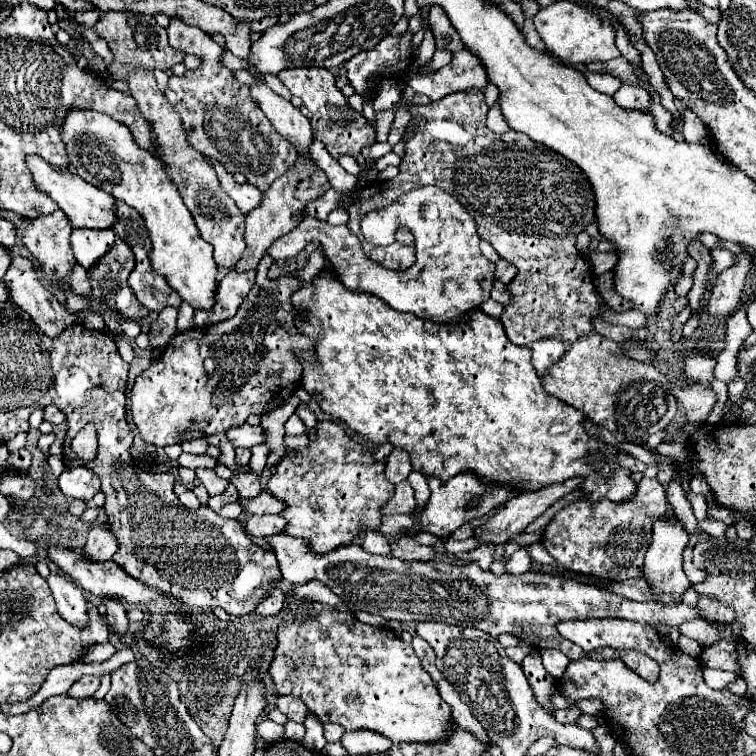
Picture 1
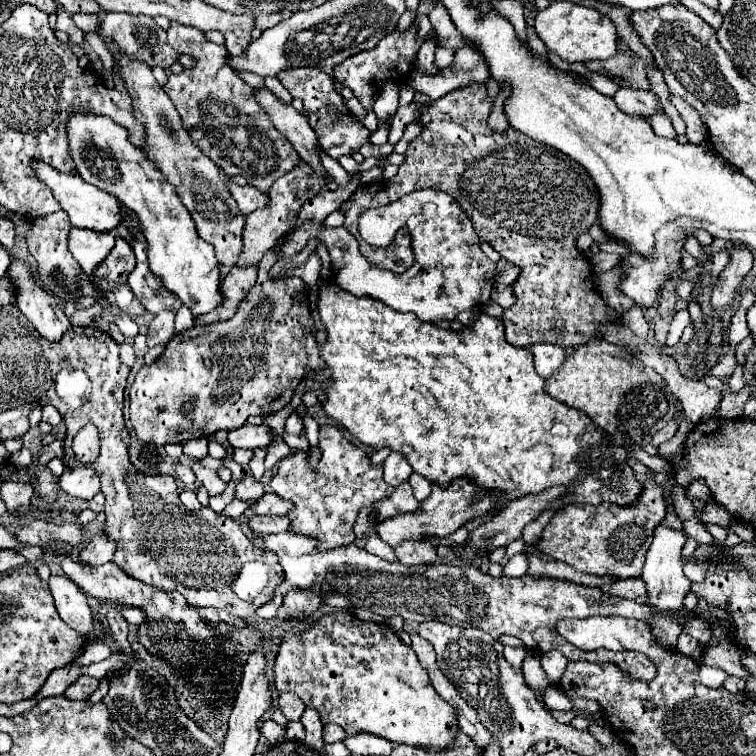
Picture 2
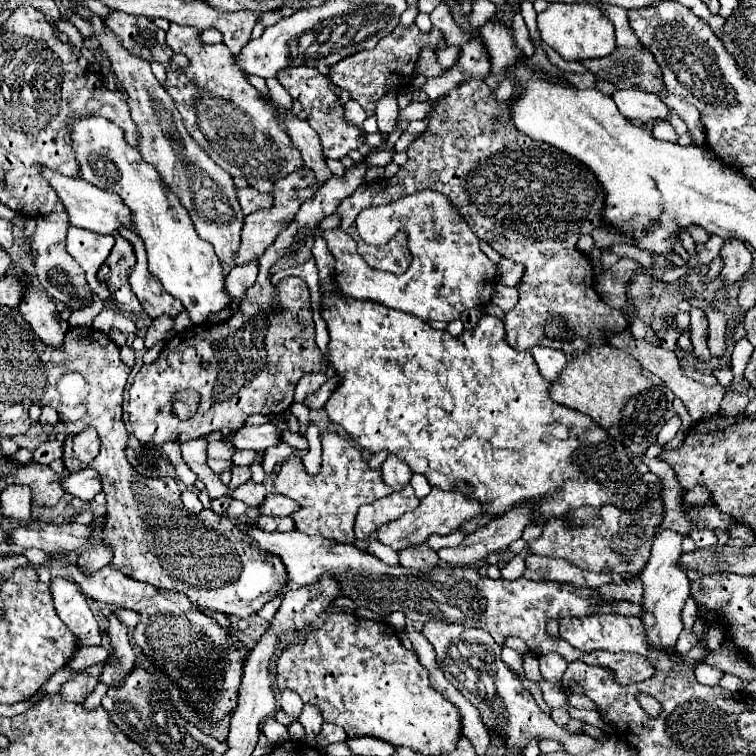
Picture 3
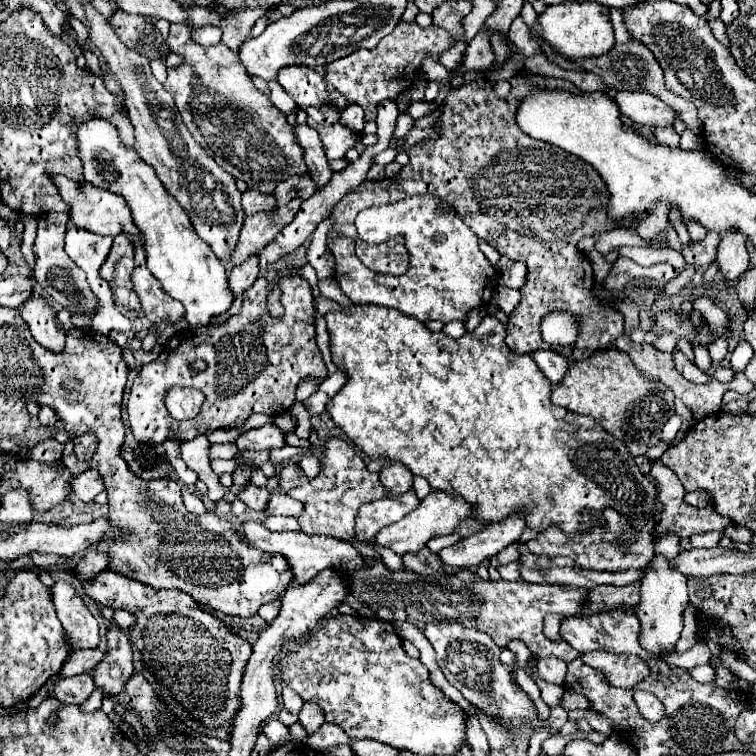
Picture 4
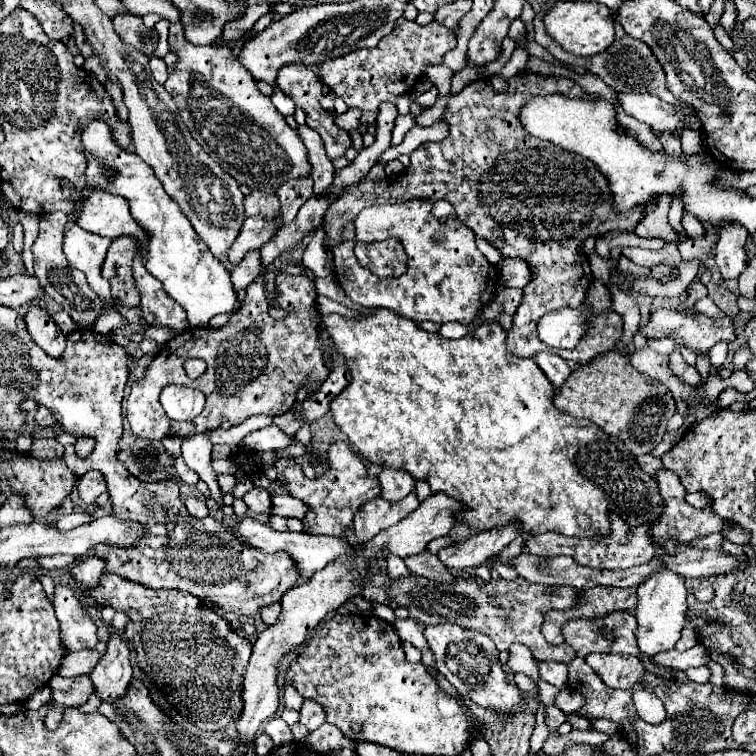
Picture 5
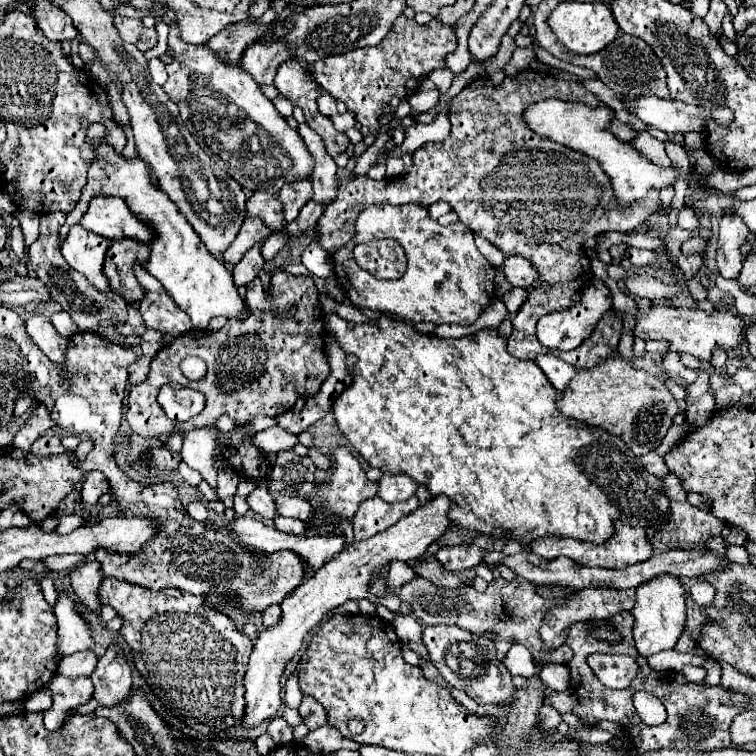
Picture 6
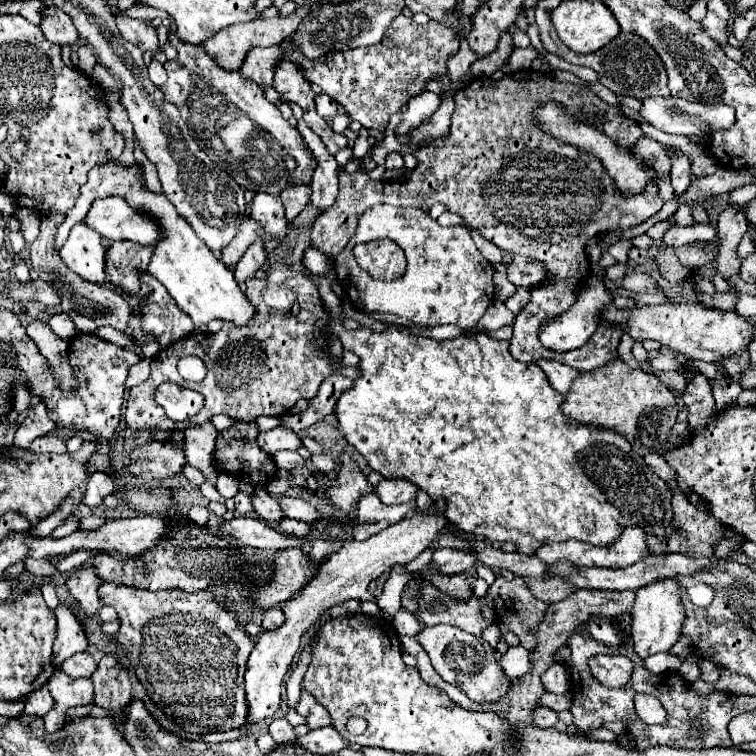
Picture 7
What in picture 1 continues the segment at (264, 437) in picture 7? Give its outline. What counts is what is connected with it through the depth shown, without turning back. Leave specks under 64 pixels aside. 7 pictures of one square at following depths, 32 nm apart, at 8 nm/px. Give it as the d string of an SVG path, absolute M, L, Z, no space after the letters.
M242 424L236 428L230 428L226 432L226 438L232 446L244 446L244 448L252 448L254 444L262 444L264 436L262 436L262 428L260 426L250 426L250 424Z

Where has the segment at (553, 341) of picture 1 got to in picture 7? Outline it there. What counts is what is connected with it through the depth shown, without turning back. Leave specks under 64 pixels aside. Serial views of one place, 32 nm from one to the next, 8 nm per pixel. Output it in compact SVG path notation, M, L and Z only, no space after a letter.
M538 360L538 366L546 374L546 378L550 380L552 388L558 390L560 394L566 394L570 388L570 382L578 376L576 368L570 368L558 360Z

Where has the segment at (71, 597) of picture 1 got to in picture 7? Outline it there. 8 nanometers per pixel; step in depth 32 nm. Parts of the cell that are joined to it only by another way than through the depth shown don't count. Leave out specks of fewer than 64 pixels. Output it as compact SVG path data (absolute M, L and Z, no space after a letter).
M60 602L54 614L58 618L58 636L54 640L54 660L56 660L56 668L60 668L60 664L72 654L88 650L90 642L82 622L76 618L76 614L70 610L68 604Z

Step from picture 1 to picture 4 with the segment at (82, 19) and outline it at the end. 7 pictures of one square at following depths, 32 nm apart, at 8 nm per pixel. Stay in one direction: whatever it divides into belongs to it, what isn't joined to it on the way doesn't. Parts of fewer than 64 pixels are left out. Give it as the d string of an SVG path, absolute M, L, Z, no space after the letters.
M72 16L70 17L70 25L77 33L77 45L83 50L89 50L90 47L87 45L89 29Z

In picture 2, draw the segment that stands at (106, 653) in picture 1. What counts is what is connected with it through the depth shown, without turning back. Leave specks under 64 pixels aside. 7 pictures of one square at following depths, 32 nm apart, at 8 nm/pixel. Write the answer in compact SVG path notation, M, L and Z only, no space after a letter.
M96 642L96 644L88 644L88 648L84 648L82 652L82 658L76 660L76 664L80 666L88 666L88 664L94 664L94 662L102 662L106 658L110 658L112 654L112 648L104 642Z

